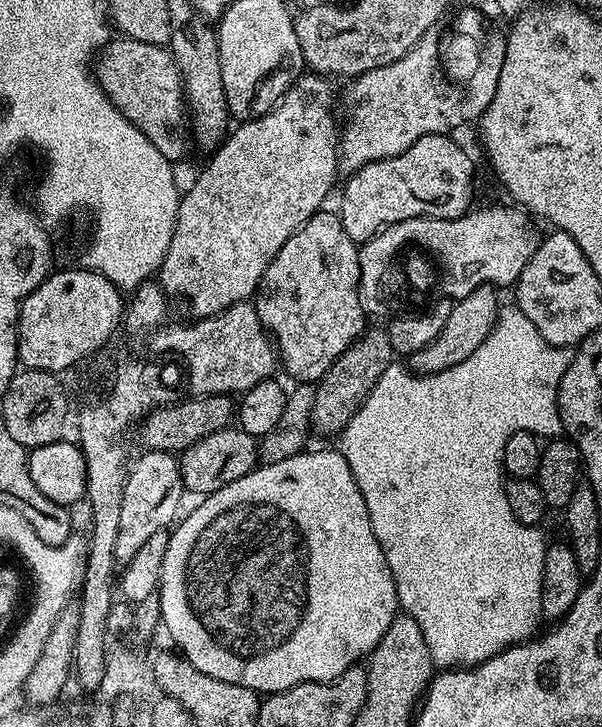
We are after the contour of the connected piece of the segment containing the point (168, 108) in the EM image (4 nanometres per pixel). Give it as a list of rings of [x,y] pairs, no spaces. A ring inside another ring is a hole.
[[[113,38],[100,49],[94,75],[116,109],[131,124],[138,126],[138,130],[158,146],[169,162],[177,162],[187,154],[188,144],[190,148],[190,116],[184,99],[184,78],[167,47]]]

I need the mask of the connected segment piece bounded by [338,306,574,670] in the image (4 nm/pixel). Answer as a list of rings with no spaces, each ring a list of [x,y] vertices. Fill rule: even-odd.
[[[501,307],[492,333],[486,338],[486,342],[482,342],[482,346],[478,346],[478,350],[474,350],[474,354],[470,354],[470,358],[466,358],[466,362],[458,362],[458,366],[450,366],[450,370],[442,370],[433,376],[418,376],[407,367],[399,368],[399,363],[393,362],[338,435],[338,450],[352,468],[358,490],[362,490],[364,495],[374,534],[382,546],[382,554],[386,554],[399,607],[414,618],[418,626],[422,626],[422,636],[430,646],[430,658],[437,669],[475,668],[477,664],[494,658],[499,652],[516,644],[523,644],[537,635],[536,627],[542,621],[542,570],[549,541],[544,540],[543,527],[523,524],[518,522],[518,518],[514,518],[514,510],[510,510],[510,502],[506,499],[504,489],[504,451],[506,442],[510,442],[510,434],[533,432],[537,438],[556,438],[564,432],[564,423],[558,410],[558,390],[573,355],[571,347],[556,348],[546,342],[538,326],[534,326],[534,322],[530,322],[530,318],[526,318],[520,308]]]

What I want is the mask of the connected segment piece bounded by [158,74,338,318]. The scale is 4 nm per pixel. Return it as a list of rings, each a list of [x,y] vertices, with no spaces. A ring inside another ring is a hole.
[[[302,74],[293,82],[292,88],[284,99],[276,107],[271,108],[266,114],[254,116],[251,120],[237,123],[229,131],[225,141],[219,148],[211,153],[212,165],[189,186],[181,195],[180,205],[178,206],[178,218],[174,226],[174,234],[170,238],[170,250],[166,250],[166,258],[160,264],[158,273],[158,283],[169,297],[181,296],[188,300],[192,307],[192,316],[203,318],[205,316],[216,316],[224,312],[231,304],[243,304],[249,298],[255,297],[256,289],[260,287],[262,274],[270,266],[272,259],[286,246],[286,242],[291,236],[303,226],[305,222],[325,207],[324,199],[328,196],[328,191],[332,188],[332,183],[338,177],[338,116],[332,113],[332,88],[327,79],[319,74]]]

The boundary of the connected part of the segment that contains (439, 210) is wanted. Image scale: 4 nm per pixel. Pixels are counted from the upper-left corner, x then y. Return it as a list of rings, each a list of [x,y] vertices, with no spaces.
[[[451,135],[424,136],[410,150],[394,158],[370,162],[351,173],[340,196],[338,215],[346,234],[363,242],[386,226],[415,216],[431,216],[433,220],[453,220],[473,207],[472,187],[476,184],[476,168],[468,152],[452,141]]]

